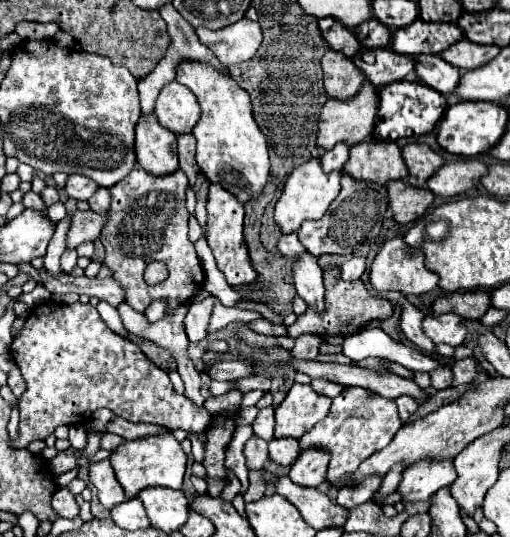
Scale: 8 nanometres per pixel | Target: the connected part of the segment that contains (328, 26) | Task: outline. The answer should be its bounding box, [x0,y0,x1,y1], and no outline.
[319,17,361,57]

